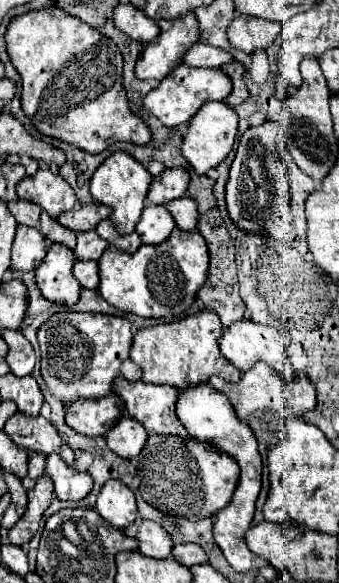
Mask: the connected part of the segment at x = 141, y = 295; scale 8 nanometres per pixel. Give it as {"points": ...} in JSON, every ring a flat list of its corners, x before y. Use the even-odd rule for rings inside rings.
{"points":[[150,204,150,206,144,208,144,212,142,212,142,216,140,216,140,222,136,224,136,232,140,234,144,246,140,246,140,250,134,252,134,254,126,254,126,252,122,252,122,250,118,250,118,248,114,248,114,246,108,246,106,254,102,254,102,258,100,258,100,262,98,262,98,266,100,266,100,286,98,286,98,290,100,290,100,294,104,296,104,300,110,302,110,306,114,306,114,308,118,308,118,310,124,310,124,312,132,312,132,314,136,314,136,316,144,316,144,318,176,318,176,316,180,316,186,308,190,308,190,304,196,300,196,292,200,290,202,282,206,282,206,274,208,274,208,248,206,248,204,238,202,238,198,232,184,232,184,230,178,230,178,228,174,230,174,228,176,228,176,222,174,222,174,218,170,216,170,212,166,210,166,206],[172,230,174,230,174,246,170,246,168,242,164,242,164,240,172,234]]}

